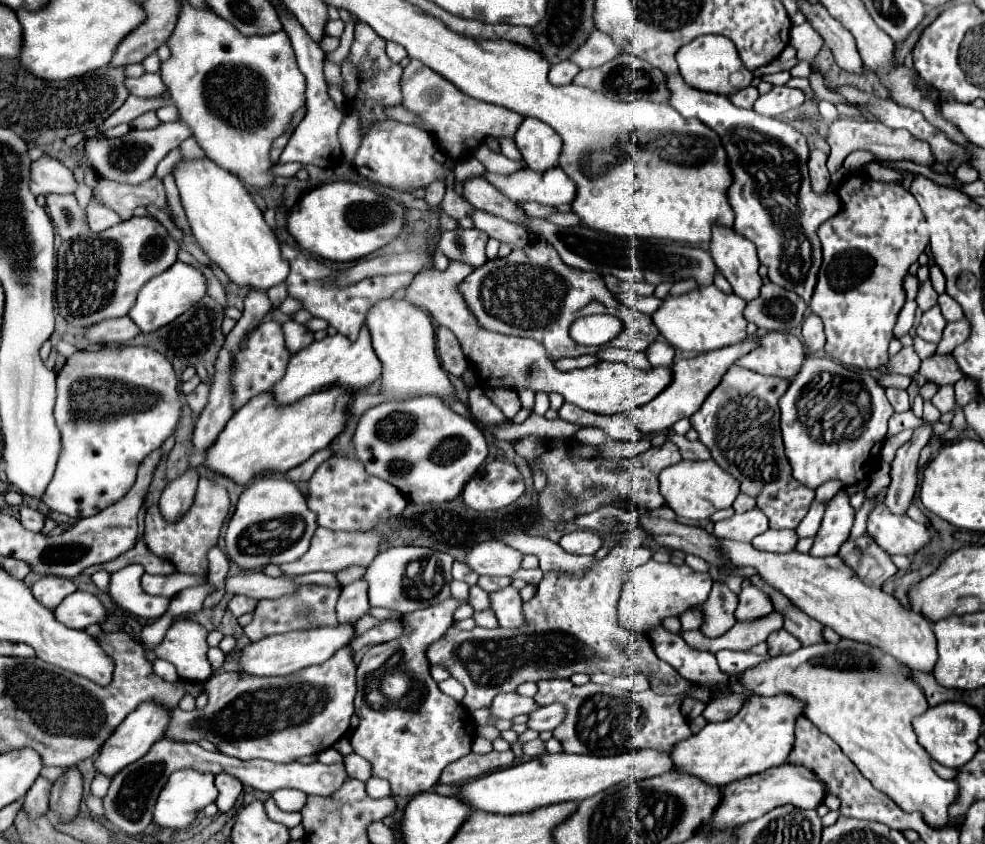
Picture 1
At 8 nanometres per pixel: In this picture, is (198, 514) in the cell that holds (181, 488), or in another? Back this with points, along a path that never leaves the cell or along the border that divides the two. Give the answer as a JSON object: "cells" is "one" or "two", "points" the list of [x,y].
{"cells":"two","points":[[157,506],[167,521],[175,522],[181,519],[193,504],[200,477]]}

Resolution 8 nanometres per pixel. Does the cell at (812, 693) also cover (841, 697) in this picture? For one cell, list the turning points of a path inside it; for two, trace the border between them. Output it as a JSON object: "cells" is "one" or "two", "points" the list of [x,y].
{"cells":"one","points":[[826,692]]}

